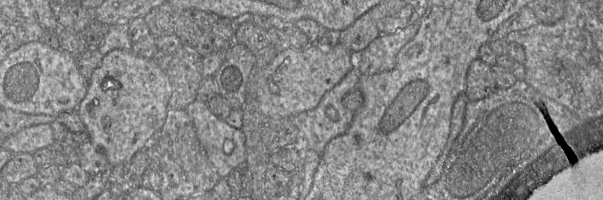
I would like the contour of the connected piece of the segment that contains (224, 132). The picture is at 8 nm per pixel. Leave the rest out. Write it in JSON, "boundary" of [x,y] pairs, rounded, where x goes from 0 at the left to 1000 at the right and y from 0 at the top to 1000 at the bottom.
{"boundary":[[[328,495],[307,550],[320,605],[347,810],[367,890],[375,895],[391,835],[408,825],[406,675],[401,650],[358,585],[345,515]]]}

